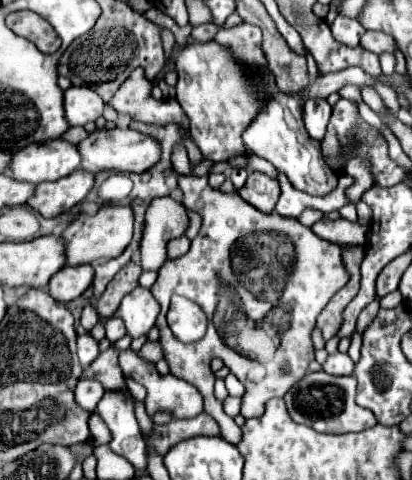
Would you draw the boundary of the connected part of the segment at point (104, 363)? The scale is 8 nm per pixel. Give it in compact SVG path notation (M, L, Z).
M110 347L108 351L100 353L92 365L88 365L80 379L98 379L106 391L120 391L128 393L128 387L122 377L122 369L118 365L118 351Z

